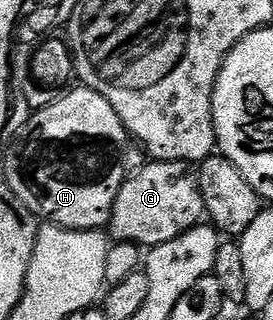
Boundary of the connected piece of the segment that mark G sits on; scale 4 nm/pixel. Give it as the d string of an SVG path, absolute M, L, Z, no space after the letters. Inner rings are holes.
M150 160L140 171L126 176L109 216L108 236L117 243L152 247L202 224L206 216L203 195L196 176L185 169L188 168L183 161Z

